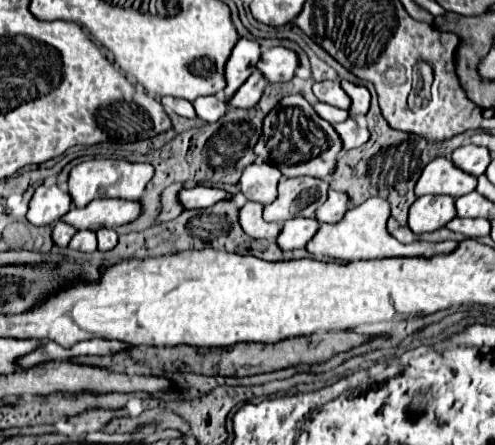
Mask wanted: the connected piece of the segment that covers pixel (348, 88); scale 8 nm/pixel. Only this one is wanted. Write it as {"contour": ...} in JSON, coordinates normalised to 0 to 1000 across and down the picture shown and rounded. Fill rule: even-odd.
{"contour":[[[689,182],[689,196],[705,213],[705,222],[709,222],[705,263],[737,258],[745,249],[745,231],[749,231],[749,213],[745,213],[741,196],[725,196],[725,191],[705,187],[705,182]]]}

